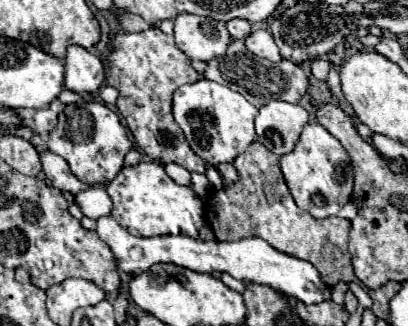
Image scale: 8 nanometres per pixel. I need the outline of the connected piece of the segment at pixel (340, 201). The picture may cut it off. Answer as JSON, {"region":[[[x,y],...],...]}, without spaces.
{"region":[[[308,123],[304,127],[304,133],[300,135],[296,149],[280,157],[280,165],[296,205],[308,211],[312,217],[322,219],[336,215],[350,201],[354,175],[352,163],[340,141],[336,141],[336,137],[332,137],[320,123]]]}

